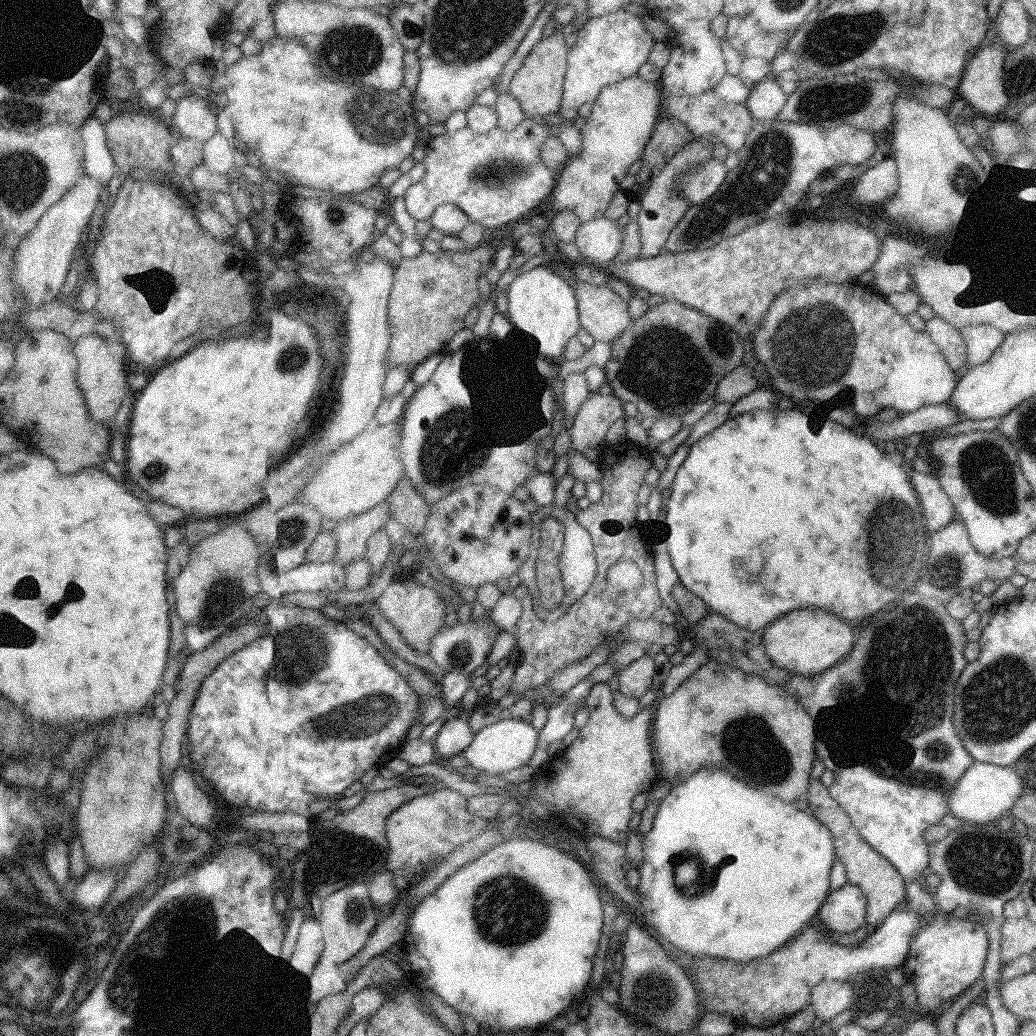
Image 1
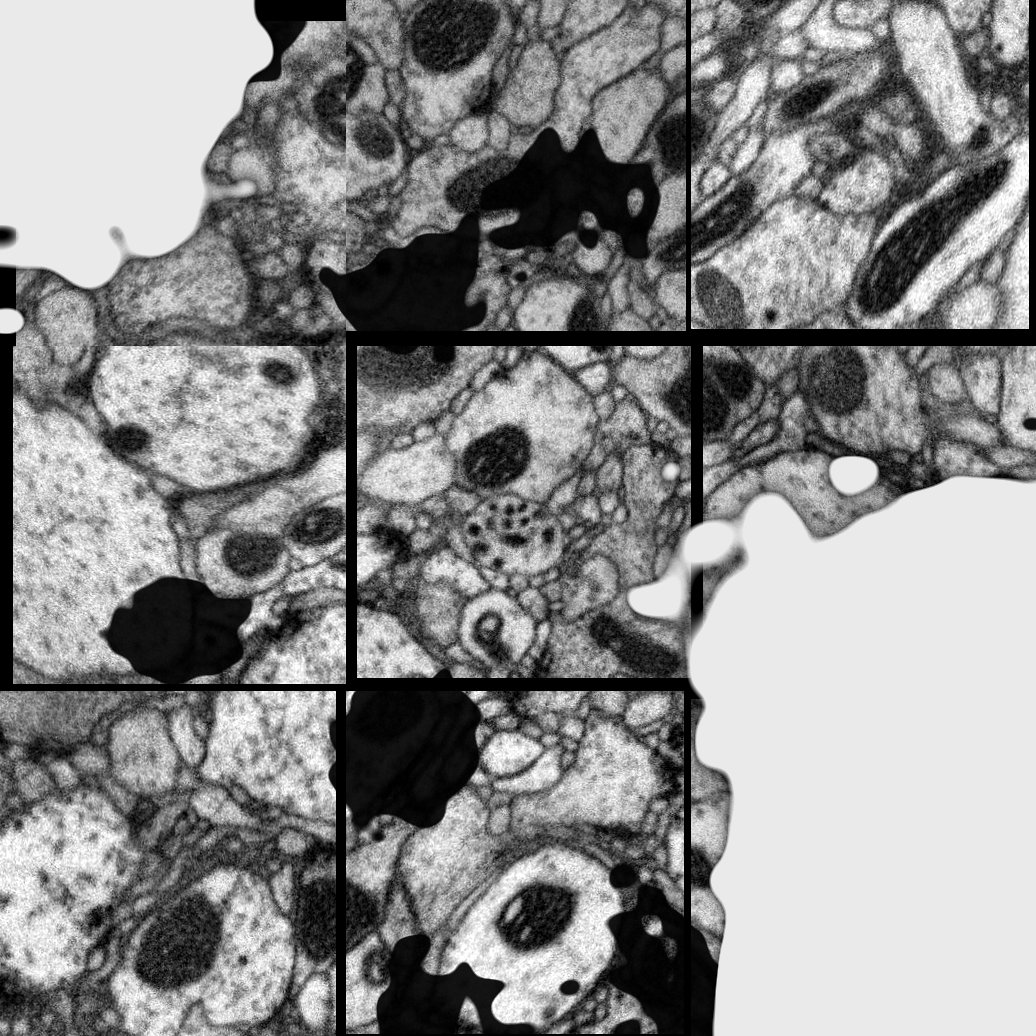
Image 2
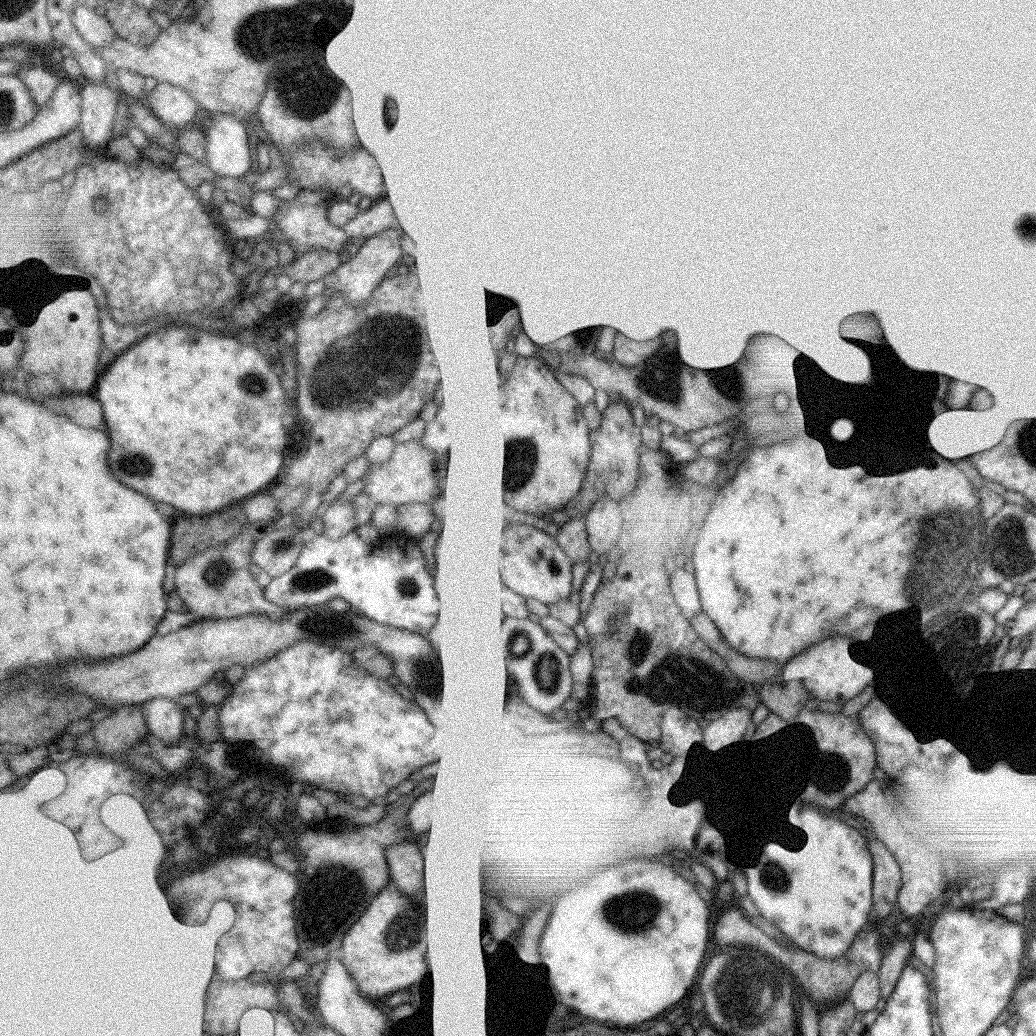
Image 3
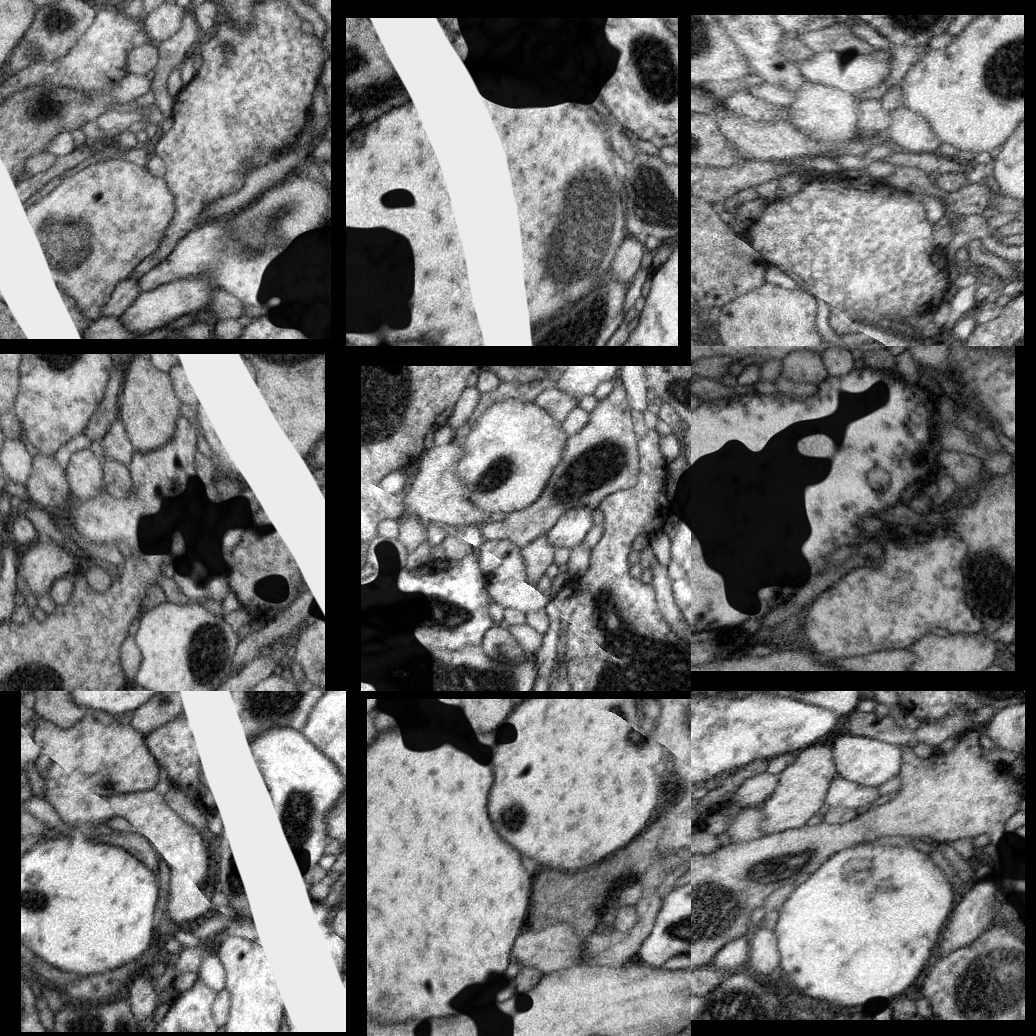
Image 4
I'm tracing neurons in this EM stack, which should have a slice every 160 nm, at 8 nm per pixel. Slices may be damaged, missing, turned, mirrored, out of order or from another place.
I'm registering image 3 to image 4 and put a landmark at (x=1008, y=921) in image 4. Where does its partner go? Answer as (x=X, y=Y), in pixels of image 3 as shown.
(x=756, y=930)

